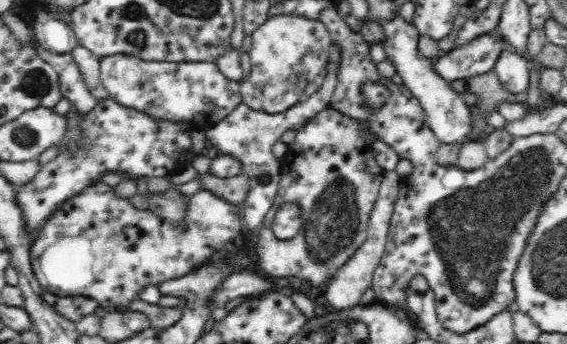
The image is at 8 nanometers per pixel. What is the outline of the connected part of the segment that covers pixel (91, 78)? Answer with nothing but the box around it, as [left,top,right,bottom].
[71,44,110,100]

